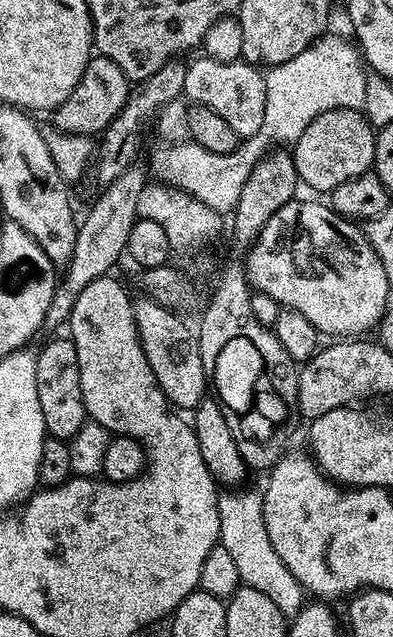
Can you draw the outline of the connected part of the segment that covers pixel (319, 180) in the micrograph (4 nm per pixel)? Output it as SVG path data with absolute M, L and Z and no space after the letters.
M332 108L318 114L298 137L290 154L294 161L297 180L316 191L333 191L342 181L350 181L373 170L376 131L363 110Z

